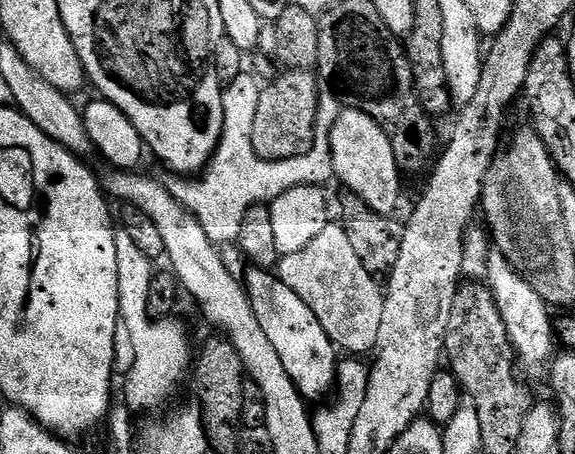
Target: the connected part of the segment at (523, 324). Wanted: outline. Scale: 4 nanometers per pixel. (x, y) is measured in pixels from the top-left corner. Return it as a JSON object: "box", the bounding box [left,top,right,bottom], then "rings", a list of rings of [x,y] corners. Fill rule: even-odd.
{"box":[486,253,556,367],"rings":[[[501,253],[491,254],[486,279],[506,322],[508,337],[514,347],[517,362],[519,364],[527,363],[530,367],[538,367],[546,358],[549,360],[555,354],[556,327],[552,319],[550,323],[552,311],[542,300],[540,293],[536,293],[536,289],[532,289],[532,285],[523,279],[521,271],[517,271]]]}

